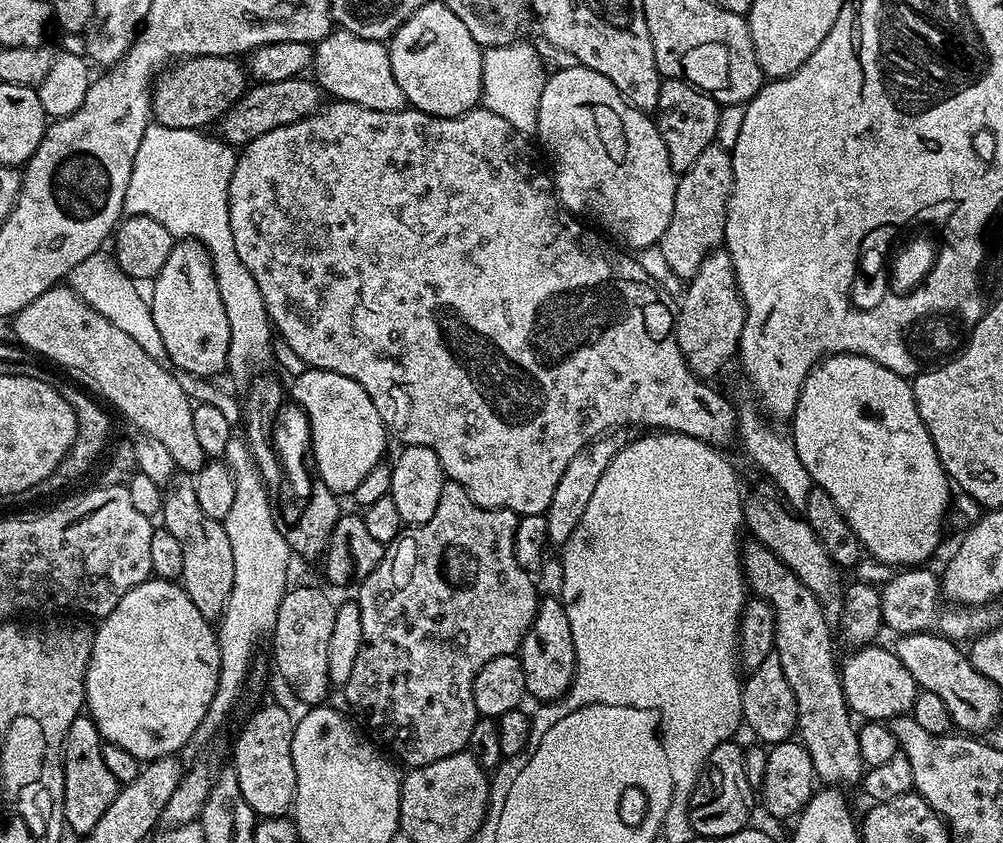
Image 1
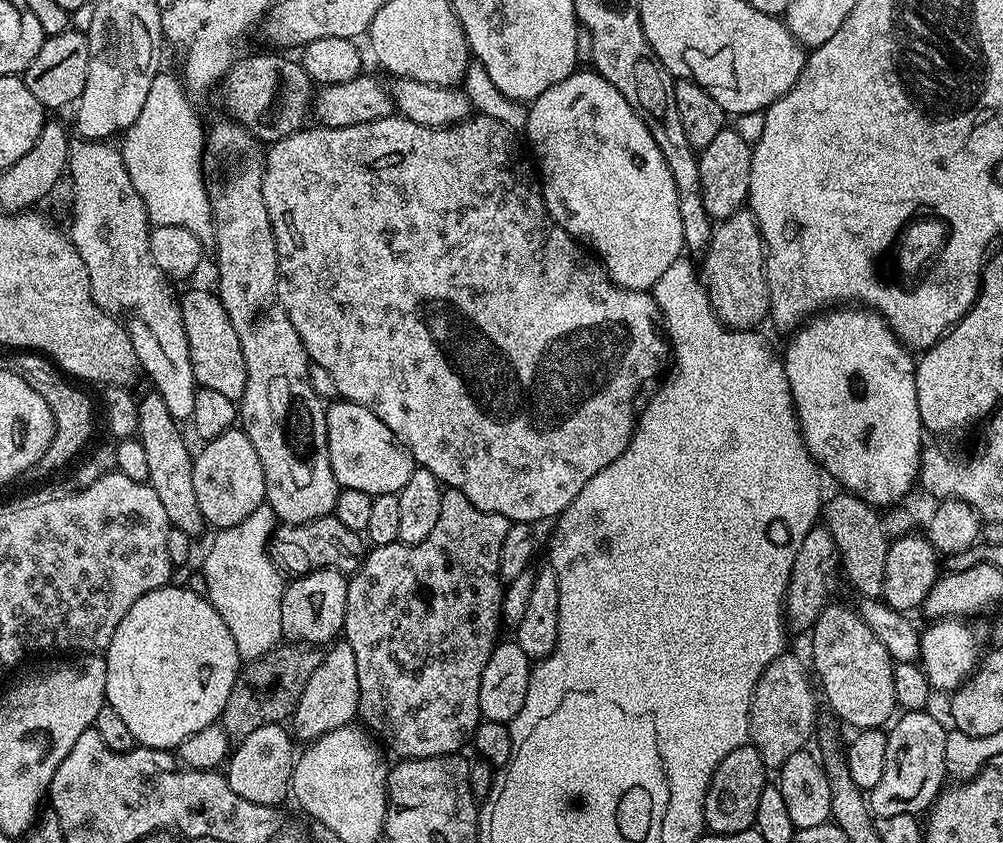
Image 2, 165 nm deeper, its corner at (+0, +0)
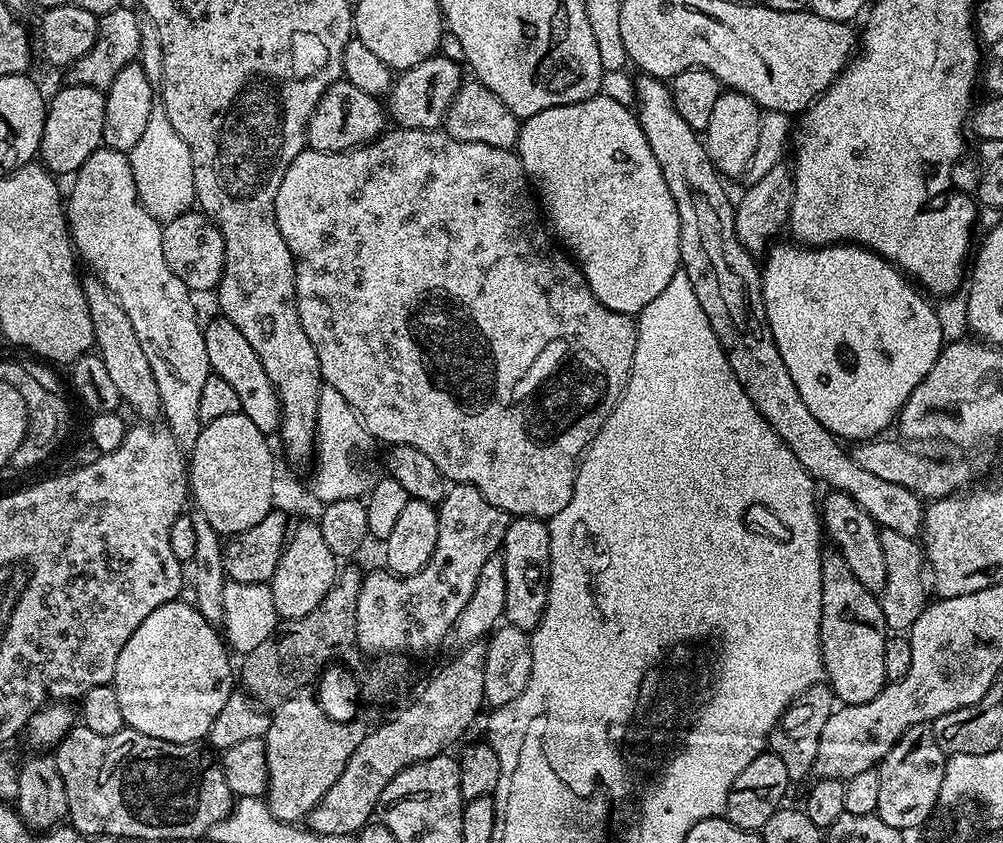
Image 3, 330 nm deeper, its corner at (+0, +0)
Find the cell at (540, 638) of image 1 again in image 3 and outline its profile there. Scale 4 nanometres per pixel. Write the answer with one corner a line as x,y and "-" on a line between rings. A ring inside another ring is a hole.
518,516
508,521
502,555
506,562
506,606
504,620
511,627
533,633
546,610
548,579
550,578
550,534
543,519

